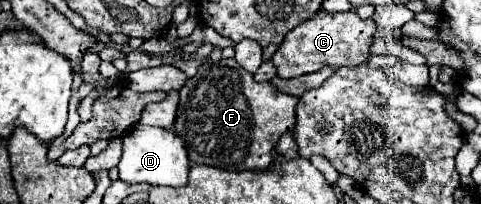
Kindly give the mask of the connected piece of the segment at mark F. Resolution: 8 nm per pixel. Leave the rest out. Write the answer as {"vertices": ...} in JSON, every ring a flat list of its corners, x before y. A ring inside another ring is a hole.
{"vertices":[[235,60,205,62,197,74,179,90,179,110,175,118,175,134,183,138,191,164,207,164,225,170,265,170,273,162,273,148,281,134,295,128,297,98,279,92,271,82,255,82,253,74,241,68]]}

